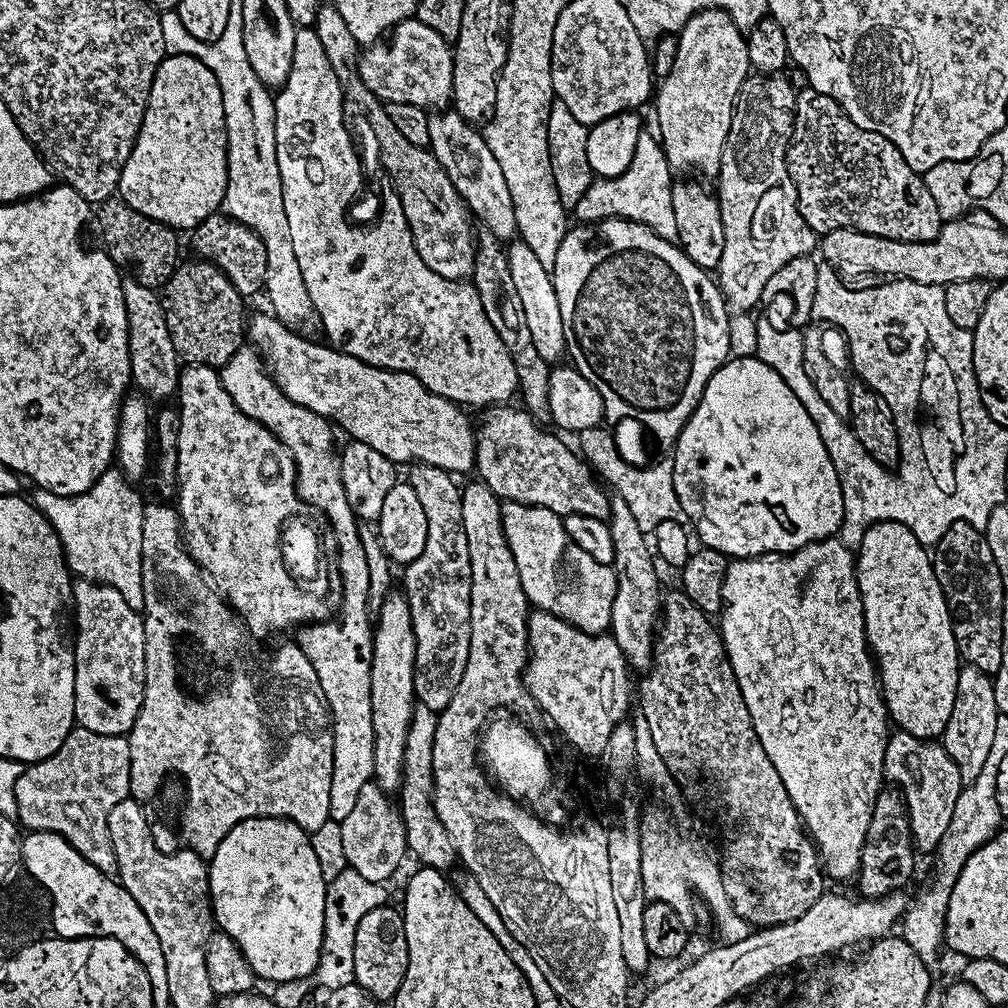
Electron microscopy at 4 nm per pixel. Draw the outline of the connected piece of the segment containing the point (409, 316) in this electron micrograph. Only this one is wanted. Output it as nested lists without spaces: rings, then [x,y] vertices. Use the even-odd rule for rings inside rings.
[[[297,27],[294,34],[294,62],[290,66],[290,74],[286,78],[283,88],[279,89],[278,95],[275,97],[276,101],[276,125],[274,126],[274,138],[276,139],[276,157],[278,158],[278,174],[282,174],[282,202],[286,206],[286,222],[290,222],[290,238],[294,242],[294,255],[298,257],[298,267],[302,270],[302,282],[306,282],[306,290],[310,294],[310,302],[314,302],[314,310],[318,310],[318,318],[320,319],[320,327],[323,335],[326,337],[327,343],[331,347],[336,348],[339,352],[350,354],[354,358],[358,358],[362,362],[372,364],[376,368],[388,368],[391,372],[409,372],[414,378],[418,378],[418,382],[422,382],[422,386],[426,386],[434,394],[438,394],[442,398],[452,400],[454,403],[461,406],[469,406],[468,404],[484,404],[483,406],[500,406],[508,400],[517,395],[518,389],[516,386],[516,367],[514,362],[510,362],[510,354],[506,350],[506,346],[502,346],[502,338],[498,338],[498,330],[494,330],[494,326],[490,326],[490,318],[486,318],[486,310],[482,310],[482,302],[480,295],[477,294],[476,289],[472,287],[471,283],[461,282],[458,280],[447,280],[438,274],[434,274],[434,270],[430,270],[430,266],[426,266],[426,262],[422,262],[422,258],[418,254],[418,250],[412,241],[412,235],[408,229],[408,222],[406,215],[402,210],[402,202],[399,201],[399,194],[396,193],[392,186],[386,187],[384,192],[384,205],[380,208],[380,217],[377,218],[376,224],[372,224],[369,228],[351,228],[348,225],[348,216],[344,211],[348,208],[348,203],[356,196],[356,190],[360,186],[360,164],[356,161],[356,148],[352,145],[352,140],[348,137],[348,128],[344,125],[344,110],[346,111],[346,103],[344,101],[343,90],[340,89],[338,78],[335,77],[334,70],[331,69],[330,61],[326,56],[326,52],[322,46],[316,41],[316,32],[313,27],[302,28]]]

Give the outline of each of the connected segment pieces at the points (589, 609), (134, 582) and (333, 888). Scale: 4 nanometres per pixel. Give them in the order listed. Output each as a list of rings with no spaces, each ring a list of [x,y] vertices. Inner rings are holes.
[[[505,503],[500,509],[500,521],[504,524],[504,537],[514,556],[514,566],[518,568],[518,578],[533,609],[549,612],[562,618],[583,632],[604,634],[612,627],[612,607],[616,593],[616,570],[612,564],[594,562],[582,546],[578,546],[566,534],[564,521],[555,512],[530,506],[529,504]]]
[[[108,469],[86,491],[74,496],[55,495],[35,487],[30,499],[58,534],[69,571],[79,579],[114,586],[132,609],[143,611],[142,514],[144,500],[119,469]]]
[[[345,868],[338,878],[327,881],[324,890],[324,941],[320,947],[320,961],[316,964],[314,980],[331,990],[338,986],[353,983],[353,944],[354,930],[362,914],[370,914],[370,910],[385,907],[388,896],[387,887],[378,882],[369,882],[362,878],[358,870]]]

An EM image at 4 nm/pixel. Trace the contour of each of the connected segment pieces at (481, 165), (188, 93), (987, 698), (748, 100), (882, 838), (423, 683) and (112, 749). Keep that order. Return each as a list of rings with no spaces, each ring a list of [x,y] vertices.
[[[454,110],[429,115],[428,125],[428,148],[449,175],[450,182],[453,183],[469,213],[477,221],[480,219],[479,223],[488,228],[490,234],[494,234],[500,241],[511,241],[517,235],[514,198],[510,198],[506,177],[502,175],[502,166],[498,166],[498,158],[490,154],[490,146],[484,140],[483,131],[477,125],[463,120]]]
[[[179,54],[165,55],[160,65],[156,67],[154,82],[150,90],[150,98],[146,106],[144,121],[140,127],[140,133],[136,139],[134,150],[126,162],[126,166],[120,172],[120,187],[118,189],[119,199],[125,204],[146,214],[151,220],[157,220],[163,224],[168,224],[177,230],[191,230],[197,228],[206,218],[217,215],[221,211],[224,195],[226,194],[226,182],[228,181],[228,131],[224,125],[224,103],[222,102],[222,90],[218,90],[218,82],[214,74],[198,58],[193,56],[181,56]]]
[[[964,664],[958,674],[954,710],[950,710],[950,722],[946,722],[942,743],[946,754],[950,754],[950,758],[954,760],[954,766],[958,766],[964,785],[978,778],[990,755],[990,745],[994,742],[994,730],[1001,714],[994,698],[992,682],[993,677],[989,673],[978,670],[973,664]]]
[[[749,74],[742,82],[742,86],[736,95],[734,102],[734,110],[730,118],[730,134],[726,134],[726,146],[722,150],[722,162],[720,163],[720,174],[718,177],[718,199],[720,202],[720,213],[722,214],[722,230],[726,238],[726,246],[722,246],[722,258],[720,259],[720,267],[718,269],[718,283],[721,292],[724,293],[725,301],[732,312],[753,311],[752,307],[760,304],[760,295],[766,286],[766,282],[770,282],[770,277],[777,270],[782,270],[782,266],[786,266],[786,262],[790,262],[799,256],[807,256],[813,251],[808,244],[808,235],[811,234],[812,227],[804,221],[802,214],[796,205],[796,187],[788,173],[788,141],[792,135],[792,117],[796,115],[796,94],[797,89],[792,88],[792,84],[787,80],[784,74]]]
[[[881,790],[872,807],[870,826],[866,826],[866,842],[860,854],[859,895],[864,898],[887,896],[889,892],[903,889],[912,874],[917,857],[914,855],[912,831],[908,825],[908,808],[904,798],[895,790]]]
[[[429,464],[411,465],[412,473],[406,476],[407,483],[411,484],[414,494],[418,494],[418,502],[422,502],[422,511],[426,513],[426,547],[423,548],[422,554],[414,558],[403,569],[404,585],[402,591],[404,597],[408,600],[410,608],[410,622],[414,632],[414,642],[416,643],[416,665],[414,666],[414,690],[416,691],[416,700],[426,705],[431,712],[441,713],[446,706],[450,706],[450,698],[454,698],[454,690],[458,690],[458,682],[462,682],[462,670],[466,670],[466,658],[470,654],[470,550],[466,546],[466,526],[462,526],[462,506],[460,505],[461,485],[455,484],[453,473],[442,470],[438,466]]]
[[[73,727],[54,754],[25,767],[17,780],[14,794],[17,795],[15,819],[28,832],[53,832],[64,836],[66,842],[70,842],[70,846],[74,846],[74,850],[78,850],[78,854],[85,856],[91,864],[98,866],[98,870],[109,874],[116,872],[116,855],[110,842],[108,819],[110,810],[130,796],[130,746],[127,735],[94,734],[94,730]]]

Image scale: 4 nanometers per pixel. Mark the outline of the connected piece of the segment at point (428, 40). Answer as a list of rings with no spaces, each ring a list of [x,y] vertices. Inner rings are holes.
[[[415,18],[400,21],[391,29],[387,40],[388,48],[384,42],[377,42],[367,45],[359,53],[357,72],[366,86],[385,105],[408,102],[410,106],[425,110],[443,109],[452,99],[453,45],[444,40],[438,30],[430,30],[430,26]],[[404,80],[412,84],[412,96],[404,93]]]

